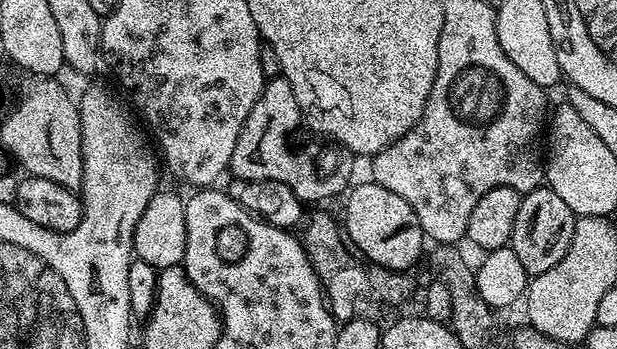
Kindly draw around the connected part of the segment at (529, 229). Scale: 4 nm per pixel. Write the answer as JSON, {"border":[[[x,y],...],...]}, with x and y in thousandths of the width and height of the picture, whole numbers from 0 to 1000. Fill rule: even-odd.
{"border":[[[875,536],[862,553],[846,556],[838,593],[838,630],[831,636],[831,673],[827,708],[844,742],[844,756],[857,788],[890,777],[890,765],[903,765],[922,719],[922,685],[929,685],[932,610],[906,562],[903,547]]]}

